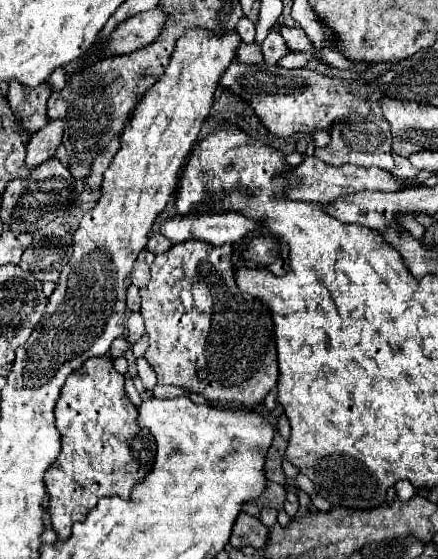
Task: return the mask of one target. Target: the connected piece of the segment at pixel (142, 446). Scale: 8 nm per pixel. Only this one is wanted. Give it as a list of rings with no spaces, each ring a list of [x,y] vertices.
[[[109,355],[87,359],[79,369],[75,369],[59,395],[55,405],[55,425],[61,433],[61,453],[55,463],[45,473],[45,489],[49,495],[49,515],[51,525],[59,539],[71,535],[73,523],[87,517],[87,513],[97,505],[101,497],[119,495],[131,497],[133,487],[151,471],[155,459],[155,439],[151,431],[137,423],[137,407],[129,401],[123,389],[123,375],[113,369],[113,359]]]

